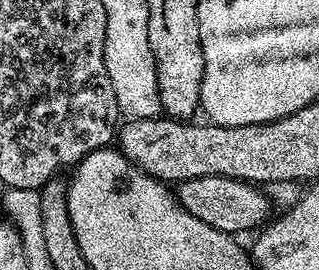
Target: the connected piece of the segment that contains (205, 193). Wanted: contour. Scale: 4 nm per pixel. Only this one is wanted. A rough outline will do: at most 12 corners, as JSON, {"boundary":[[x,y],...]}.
{"boundary":[[225,175],[175,188],[186,215],[227,235],[263,228],[274,211],[259,186]]}

